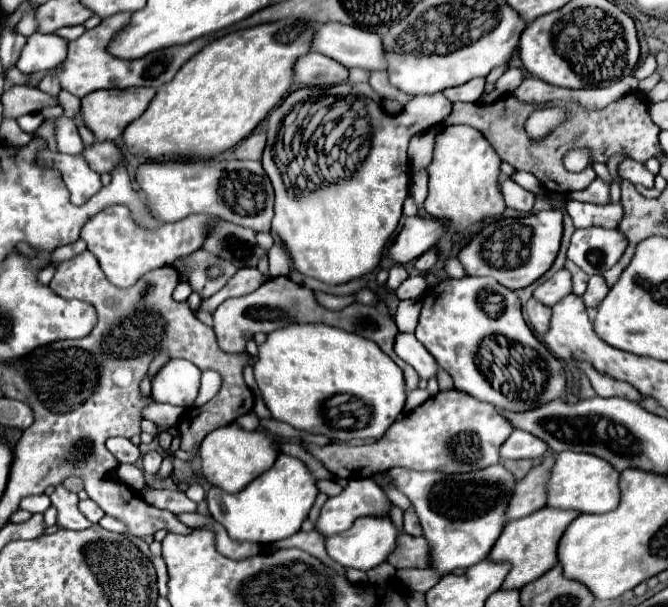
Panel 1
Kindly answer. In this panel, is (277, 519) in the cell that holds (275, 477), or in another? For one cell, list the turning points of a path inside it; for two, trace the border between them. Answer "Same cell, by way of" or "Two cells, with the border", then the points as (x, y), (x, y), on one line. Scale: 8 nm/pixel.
Same cell, by way of (275, 498)

